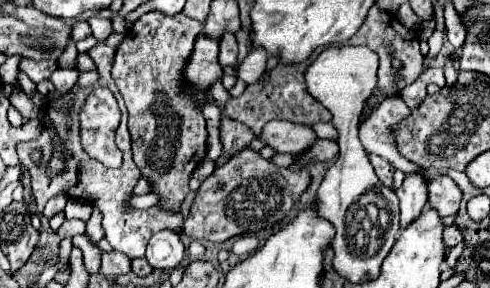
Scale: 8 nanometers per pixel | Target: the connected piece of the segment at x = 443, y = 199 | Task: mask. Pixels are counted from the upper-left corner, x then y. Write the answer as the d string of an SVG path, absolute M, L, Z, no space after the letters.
M440 175L428 183L428 205L436 209L440 217L456 215L460 197L460 189L448 175Z

